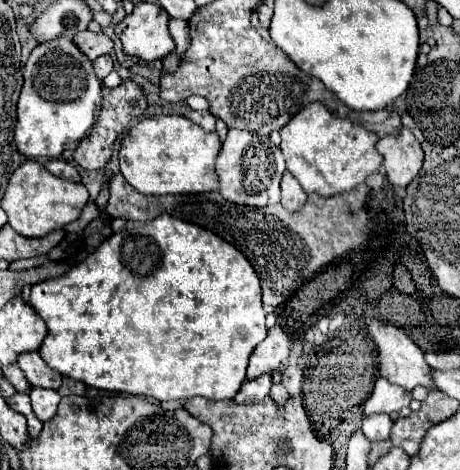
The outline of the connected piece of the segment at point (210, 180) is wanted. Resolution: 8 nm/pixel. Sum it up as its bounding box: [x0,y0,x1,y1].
[119,115,221,195]

